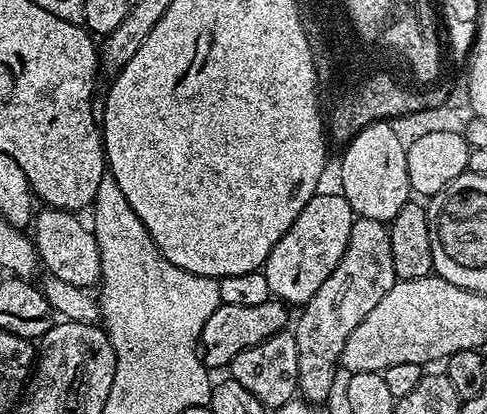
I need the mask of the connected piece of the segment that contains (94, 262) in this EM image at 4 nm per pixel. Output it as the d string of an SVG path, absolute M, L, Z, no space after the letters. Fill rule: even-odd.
M40 207L33 221L33 239L35 250L39 254L39 262L48 273L61 282L69 282L69 286L77 286L88 290L99 283L99 247L95 241L94 231L79 221L74 212L62 212L60 208Z

